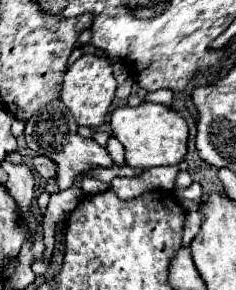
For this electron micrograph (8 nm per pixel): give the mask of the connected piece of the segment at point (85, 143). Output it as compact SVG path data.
M55 99L51 103L43 105L43 109L39 109L39 113L35 113L35 117L31 117L25 123L25 141L27 141L27 147L35 155L45 155L59 165L57 185L61 191L69 189L79 175L83 175L91 169L97 169L97 167L111 167L113 165L105 147L101 147L97 141L85 139L77 133L77 123L61 99Z

